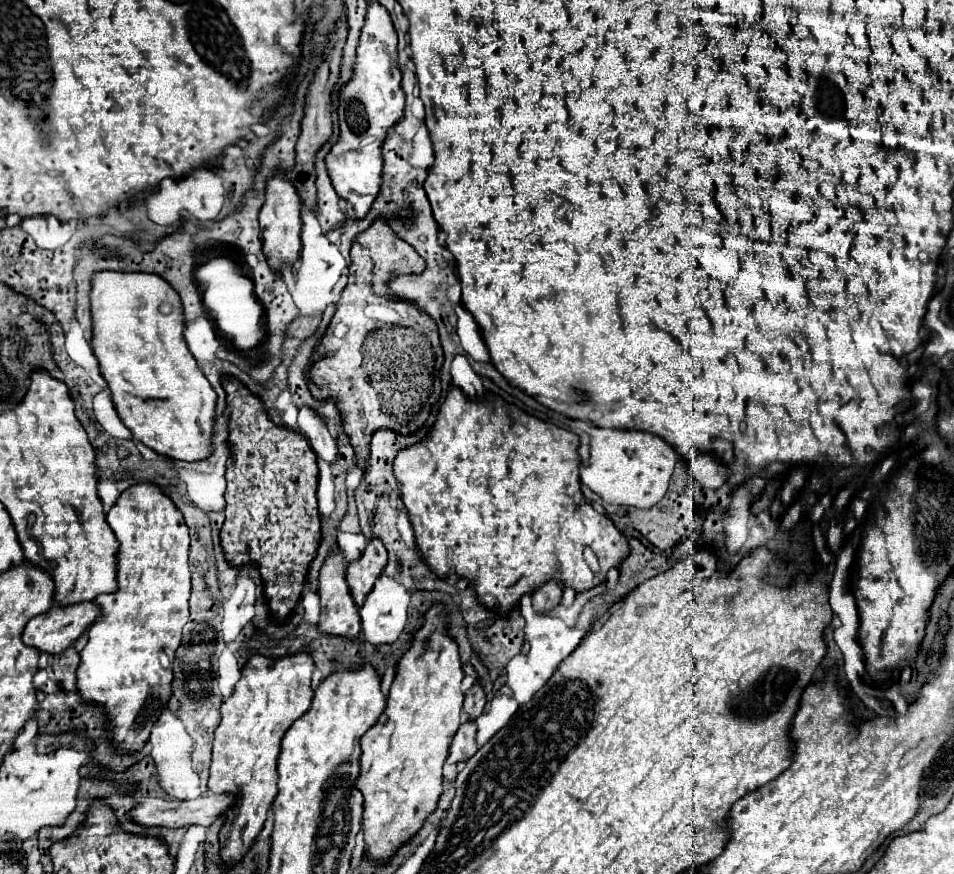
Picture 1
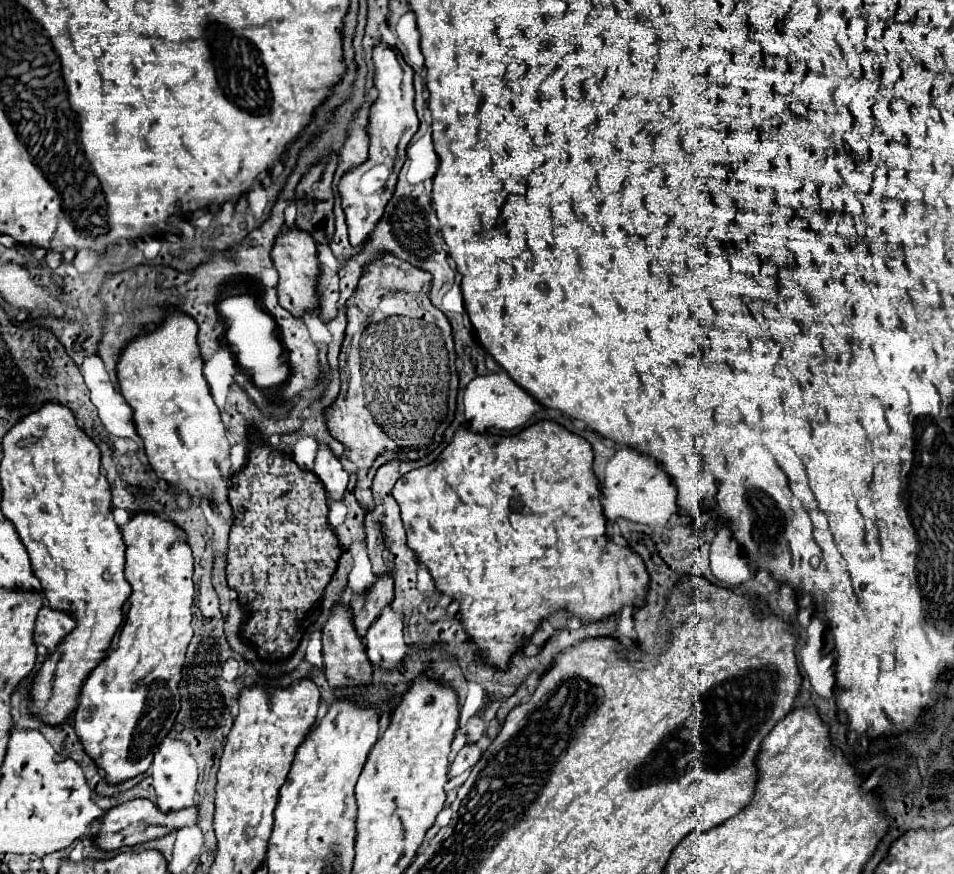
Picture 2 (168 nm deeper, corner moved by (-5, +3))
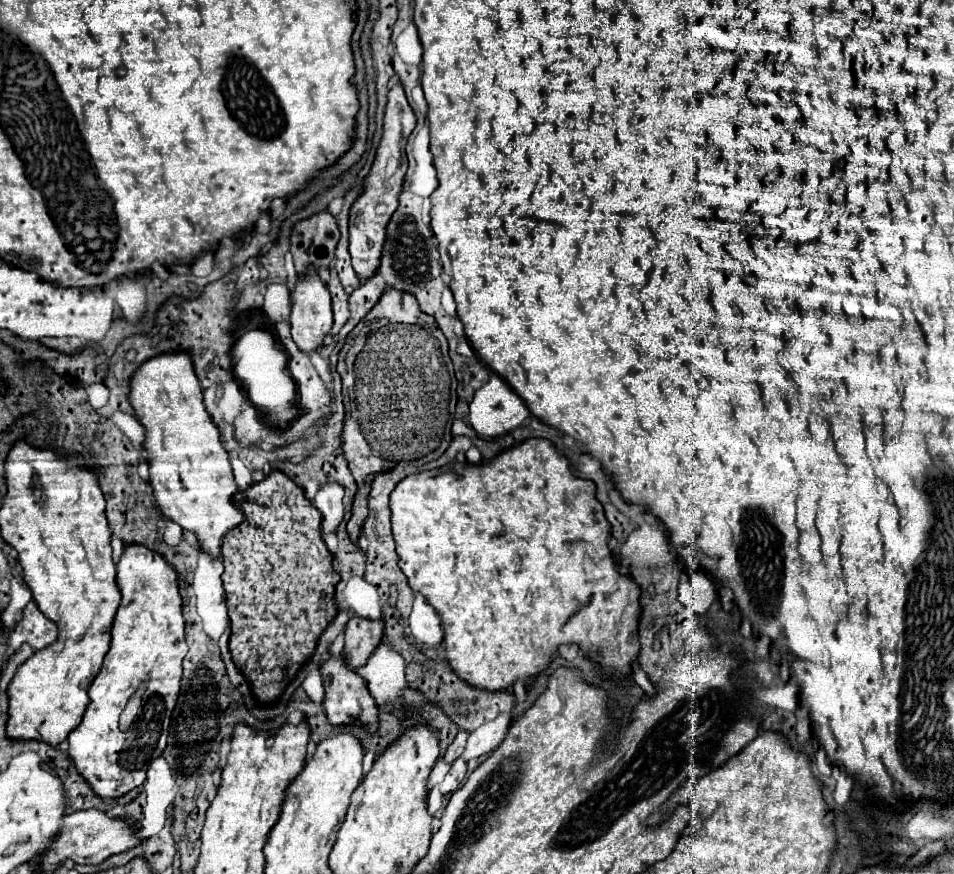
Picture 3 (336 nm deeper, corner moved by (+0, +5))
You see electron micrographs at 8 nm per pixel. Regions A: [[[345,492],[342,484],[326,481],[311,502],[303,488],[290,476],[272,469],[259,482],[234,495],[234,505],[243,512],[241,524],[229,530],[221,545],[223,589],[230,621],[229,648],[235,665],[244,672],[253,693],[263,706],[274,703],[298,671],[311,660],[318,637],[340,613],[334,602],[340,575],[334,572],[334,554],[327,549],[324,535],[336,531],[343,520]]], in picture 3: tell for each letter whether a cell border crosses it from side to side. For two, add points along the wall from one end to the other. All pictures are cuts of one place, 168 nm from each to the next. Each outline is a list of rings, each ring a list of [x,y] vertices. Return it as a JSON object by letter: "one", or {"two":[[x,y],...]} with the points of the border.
{"A":{"two":[[313,501],[312,503],[320,512],[321,531],[324,534]]}}

